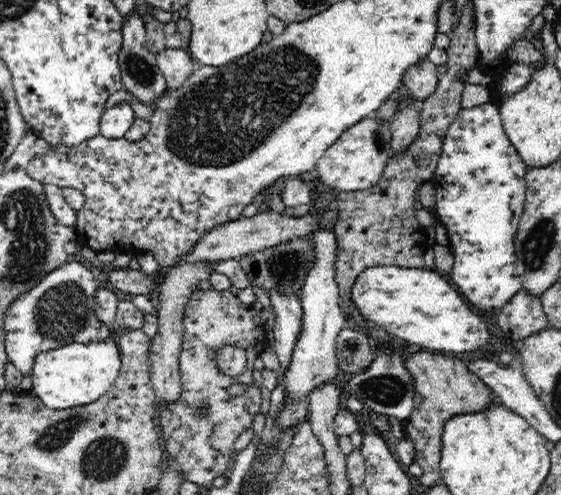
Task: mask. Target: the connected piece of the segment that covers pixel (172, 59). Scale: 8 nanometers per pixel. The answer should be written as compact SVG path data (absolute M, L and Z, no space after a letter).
M166 46L154 56L170 90L182 86L197 67L196 61L185 48Z

